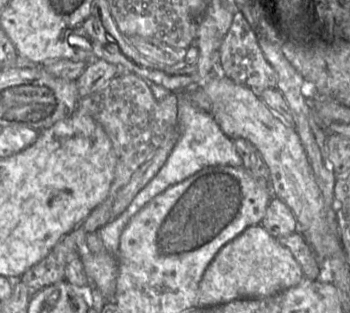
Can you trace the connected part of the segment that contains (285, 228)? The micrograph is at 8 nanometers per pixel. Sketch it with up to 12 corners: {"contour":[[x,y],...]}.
{"contour":[[273,197],[260,223],[274,237],[298,231],[291,209]]}

